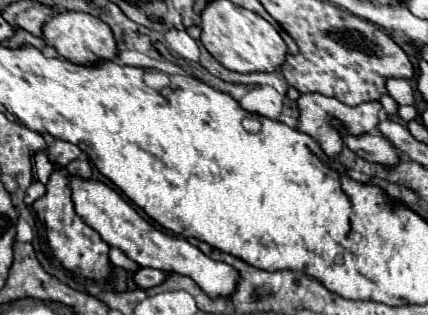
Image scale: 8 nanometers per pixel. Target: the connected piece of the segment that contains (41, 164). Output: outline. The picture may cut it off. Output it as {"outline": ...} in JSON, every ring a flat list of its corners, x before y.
{"outline":[[46,151,36,153,36,157,32,157,32,165,34,165,34,177,36,177,40,183,48,183,48,177,50,177,56,169,62,169,60,165,52,165,52,161,48,161,48,153,46,153]]}

